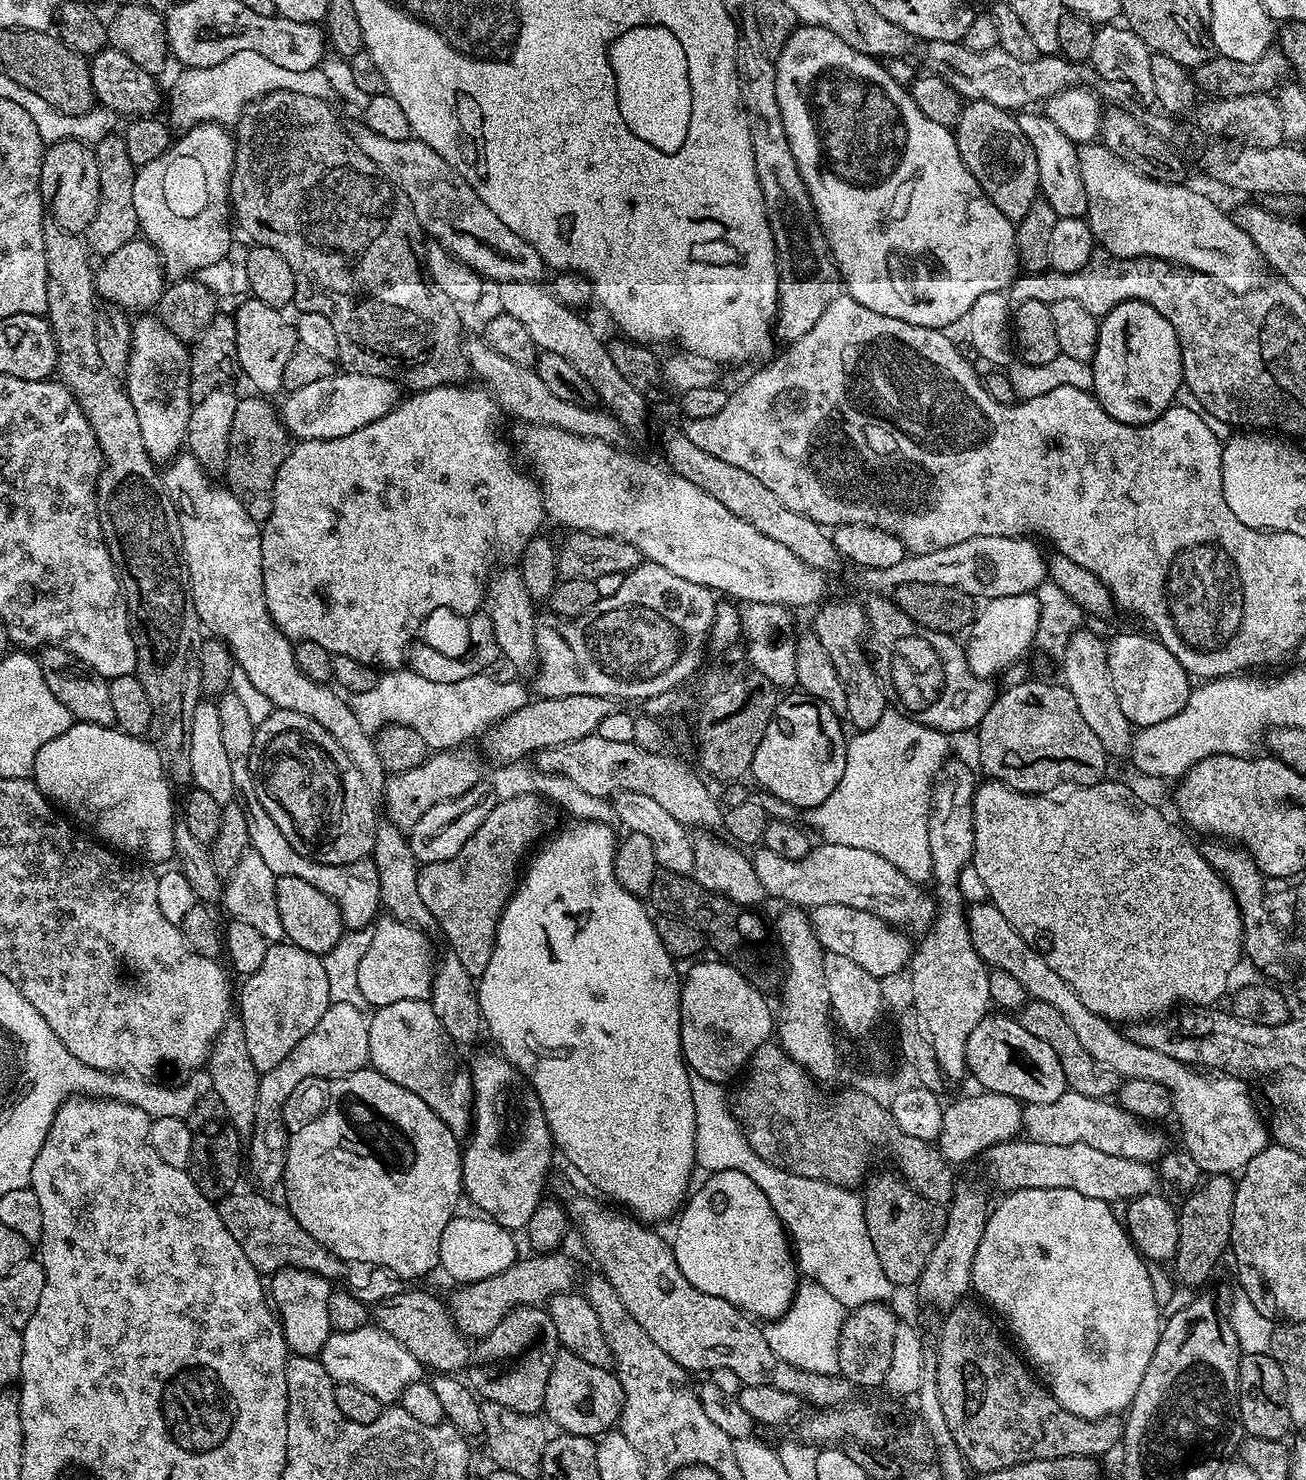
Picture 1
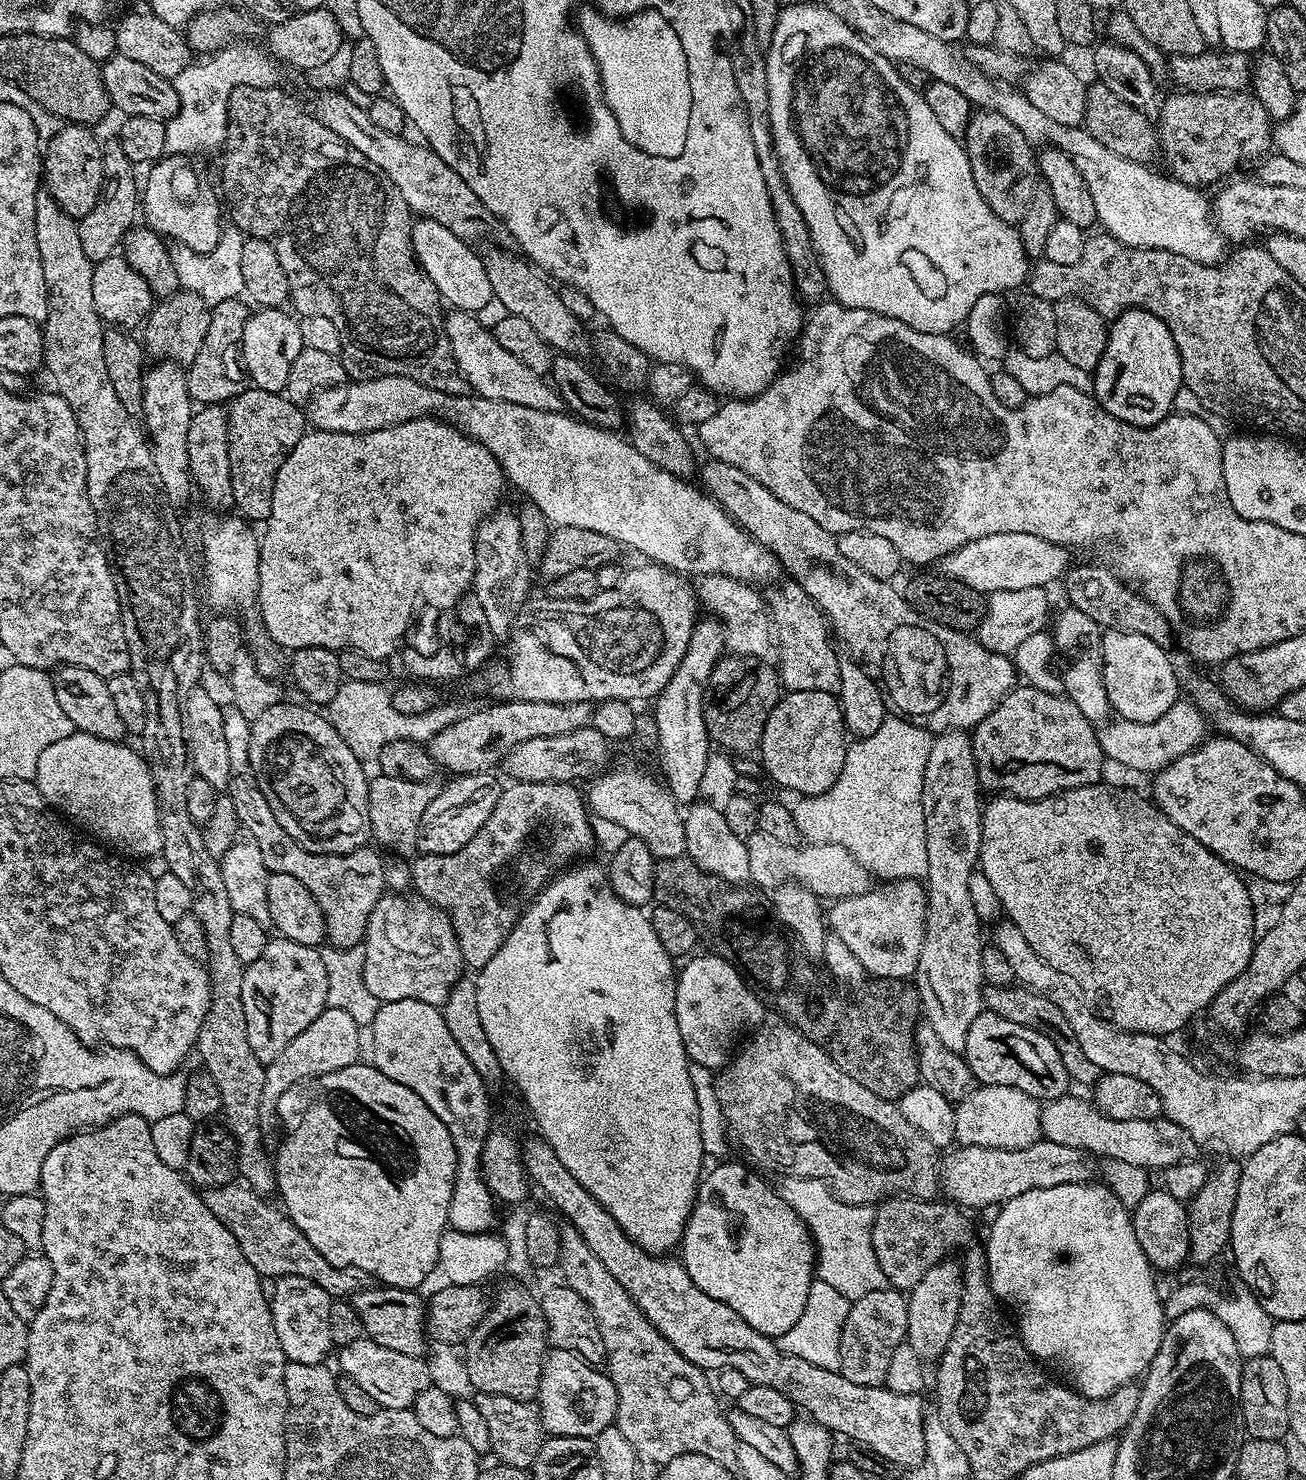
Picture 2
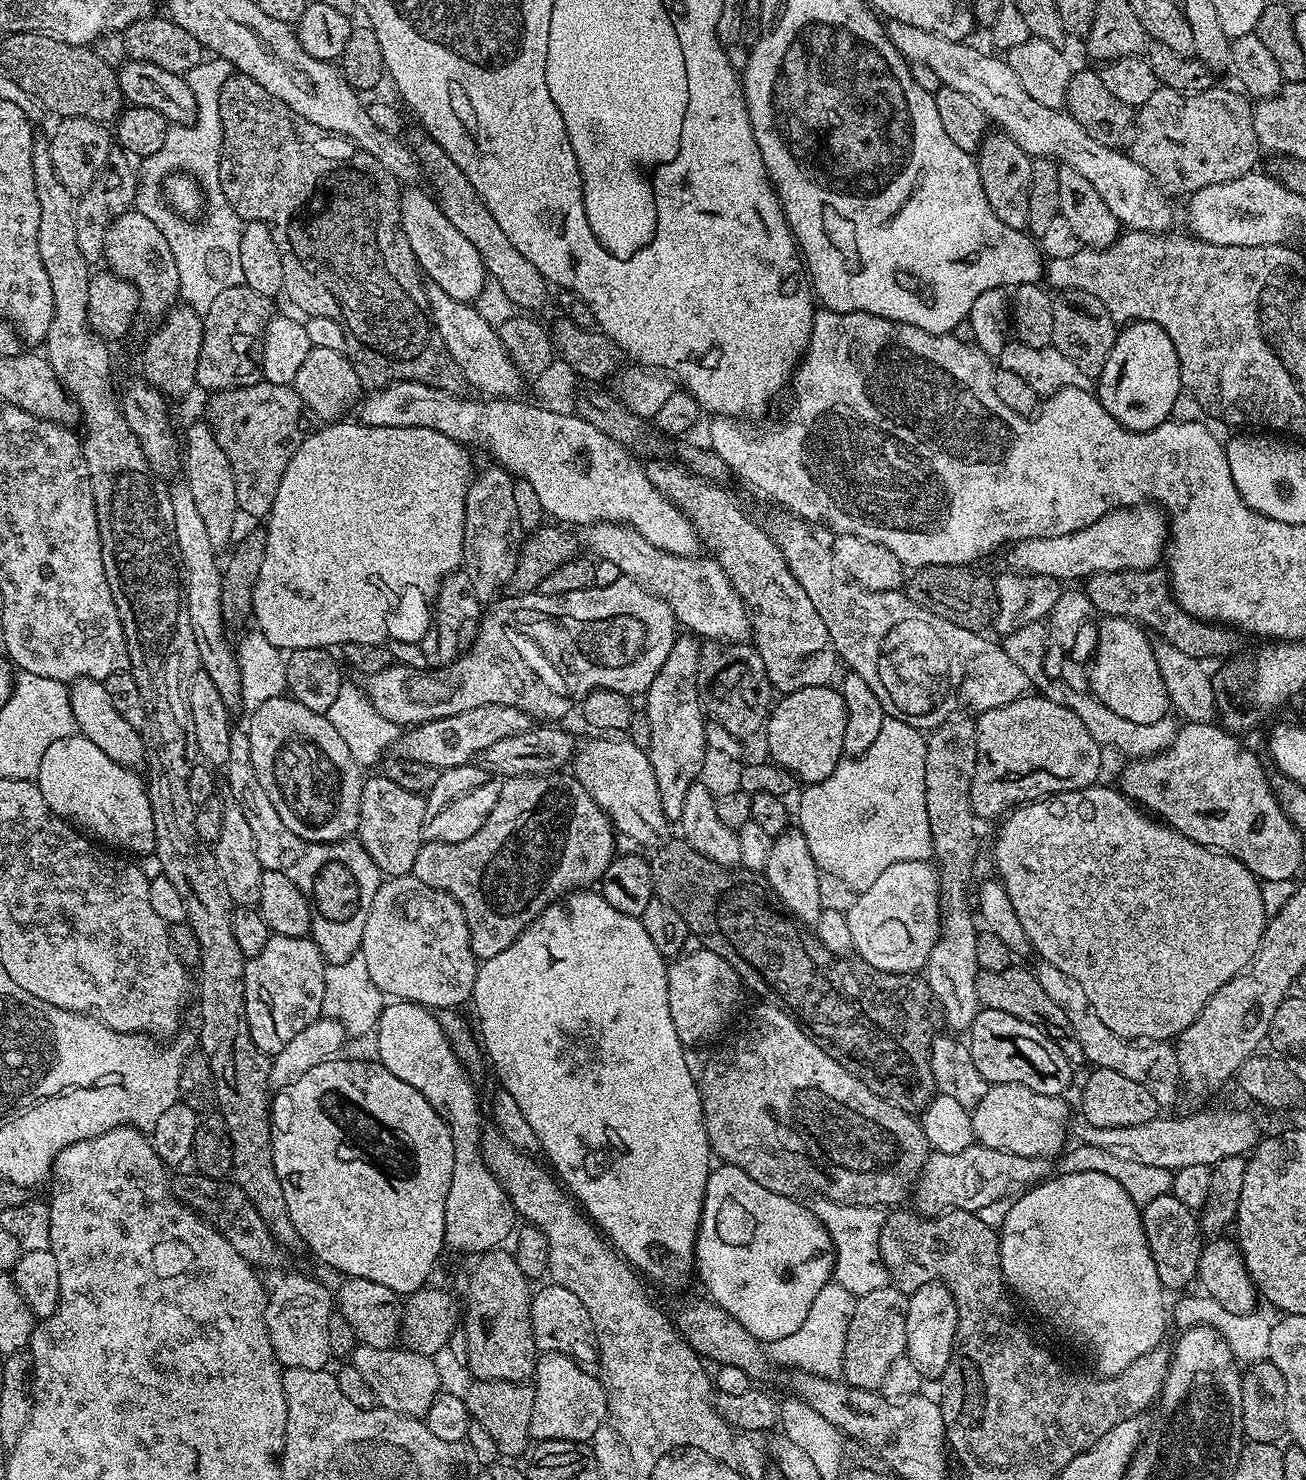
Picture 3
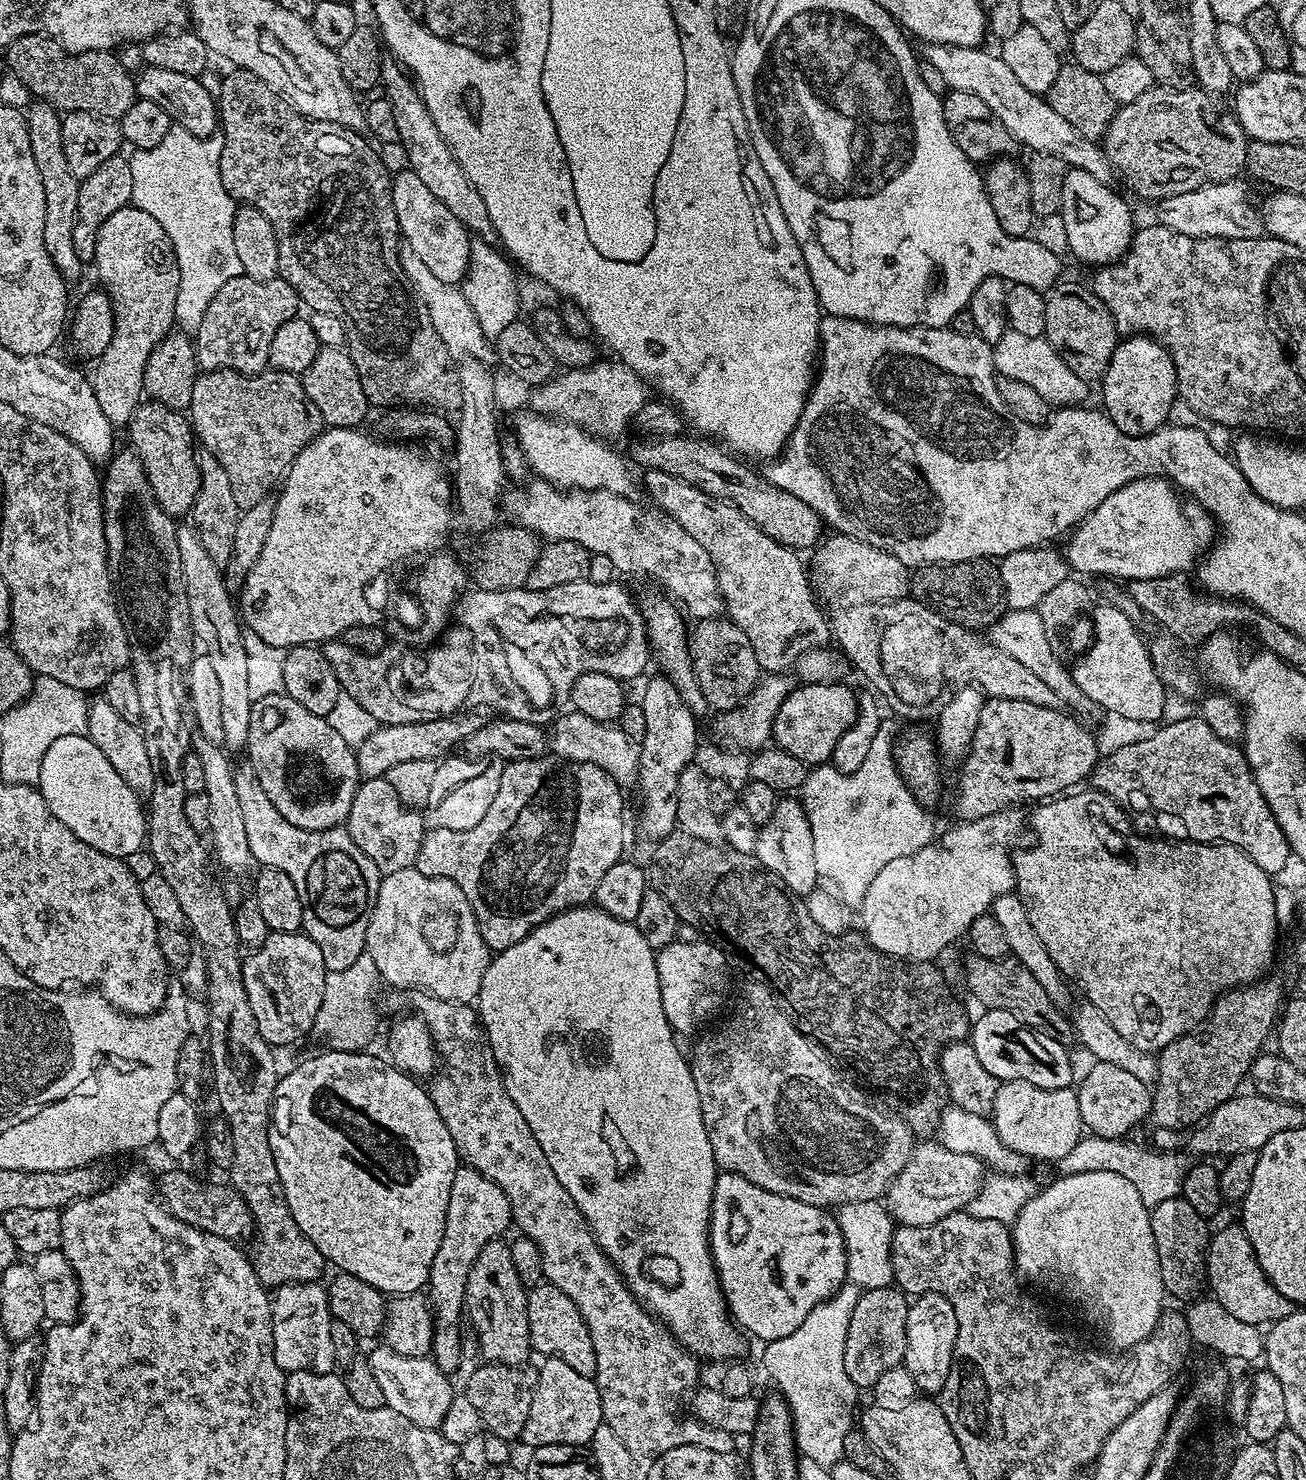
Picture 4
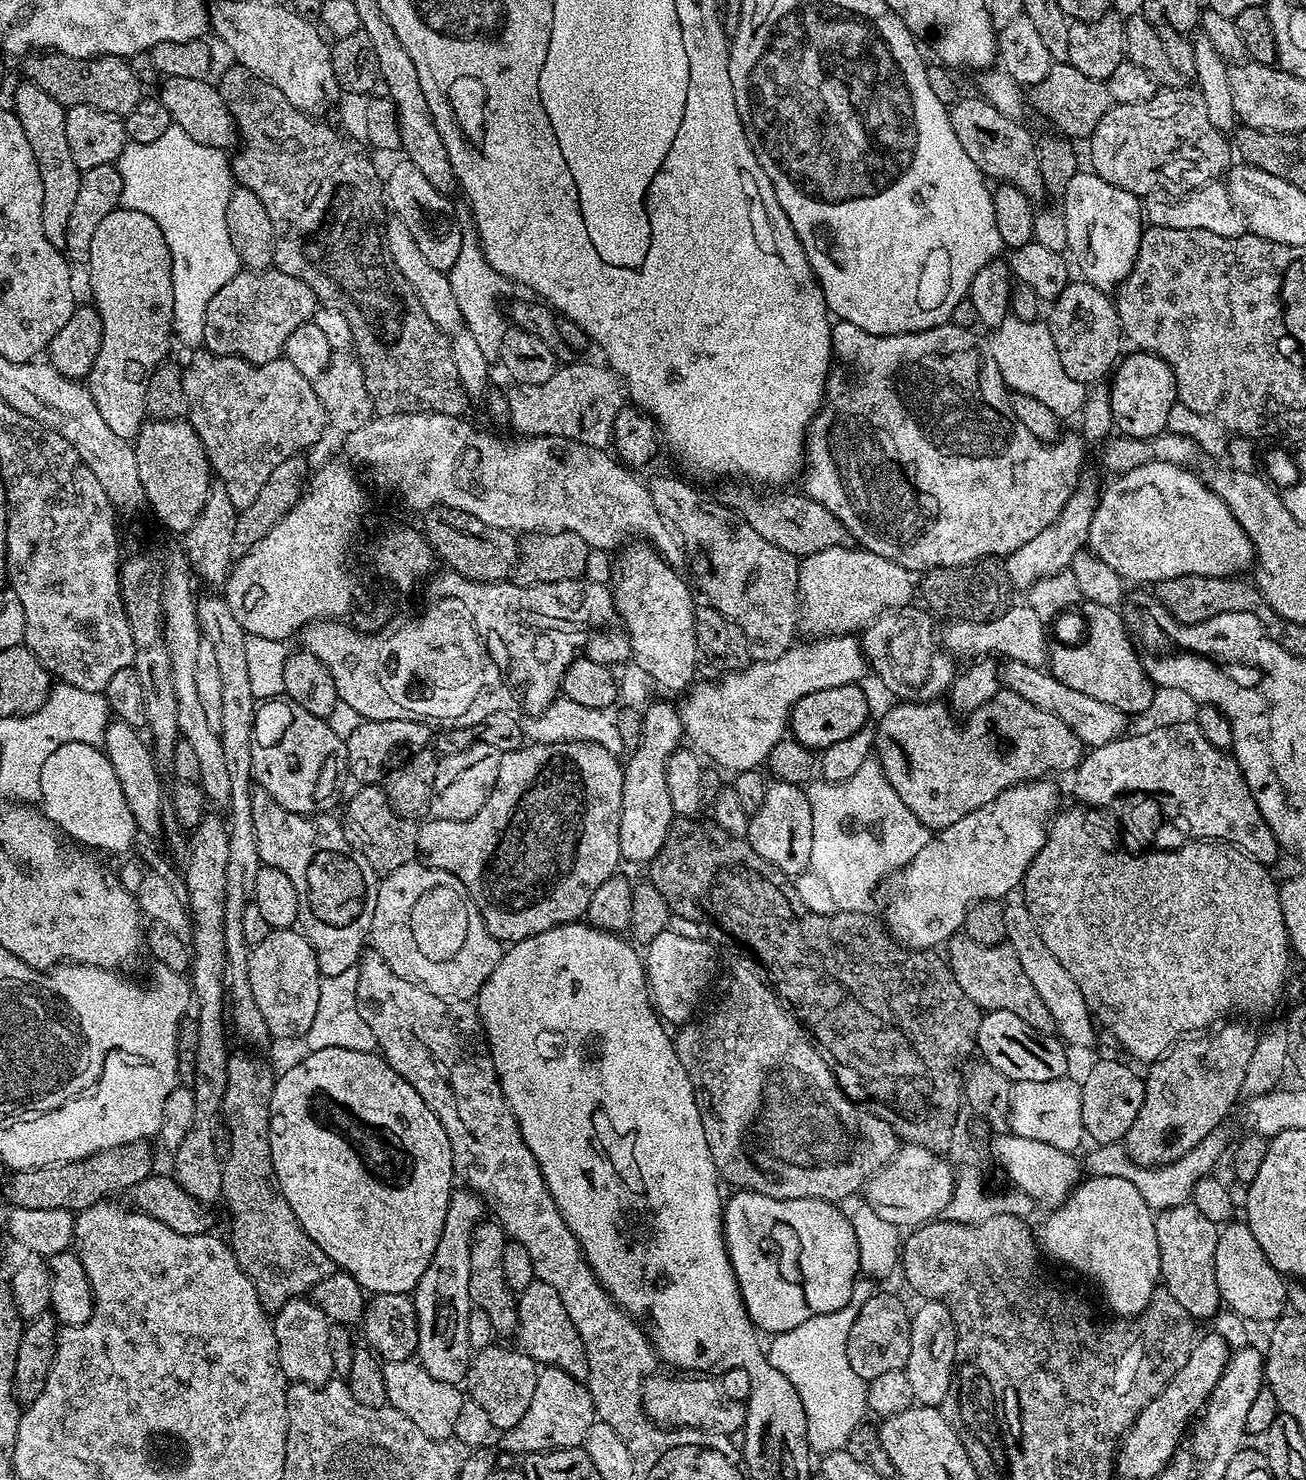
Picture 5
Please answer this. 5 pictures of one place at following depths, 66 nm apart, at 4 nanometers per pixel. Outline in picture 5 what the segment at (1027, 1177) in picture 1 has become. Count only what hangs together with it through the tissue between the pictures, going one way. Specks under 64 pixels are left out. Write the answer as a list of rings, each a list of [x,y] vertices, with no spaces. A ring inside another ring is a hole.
[[[904,1144],[885,1168],[868,1177],[863,1189],[867,1207],[898,1229],[911,1230],[939,1217],[952,1197],[957,1173],[947,1159],[928,1155],[912,1144]]]

